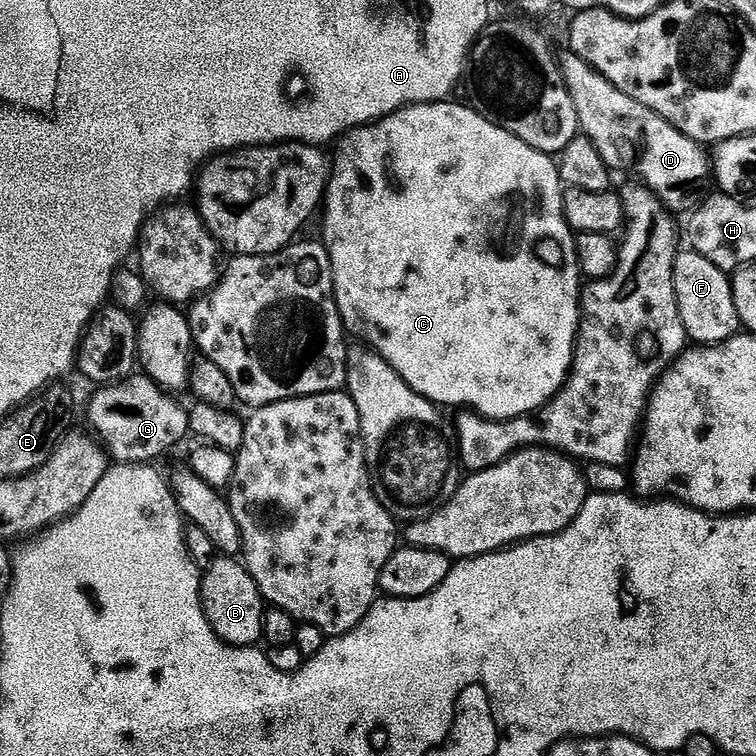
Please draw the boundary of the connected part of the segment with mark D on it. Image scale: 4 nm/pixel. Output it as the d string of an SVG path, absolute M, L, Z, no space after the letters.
M564 50L564 53L559 53L558 59L570 98L574 98L574 110L578 110L580 132L598 146L598 154L602 154L609 169L619 173L636 168L635 179L651 189L665 208L673 213L679 214L683 208L695 209L709 191L708 184L710 188L714 176L709 153L707 156L701 145L686 138L686 134L663 120L654 110L618 90L618 86L611 84L578 54Z

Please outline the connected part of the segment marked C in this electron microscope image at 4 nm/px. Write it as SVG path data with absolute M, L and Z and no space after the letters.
M452 103L412 104L409 108L399 108L375 124L364 124L343 137L336 160L334 156L330 164L328 191L322 201L322 243L330 258L336 305L351 335L353 332L356 338L371 345L419 396L425 396L433 404L453 404L456 410L474 410L485 420L513 420L539 412L559 394L572 370L576 333L580 331L582 291L576 236L564 217L566 189L560 182L557 161L547 152L526 146L526 142L507 132L495 119L484 117L464 104Z

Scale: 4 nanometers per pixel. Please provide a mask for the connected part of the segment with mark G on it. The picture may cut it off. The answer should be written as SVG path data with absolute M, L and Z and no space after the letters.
M133 374L119 383L101 387L92 396L88 404L88 424L96 431L95 439L102 445L103 451L116 464L147 464L156 462L159 456L164 456L175 444L180 444L184 436L189 435L188 412L180 404L175 404L173 397L160 389L151 378L145 374Z

